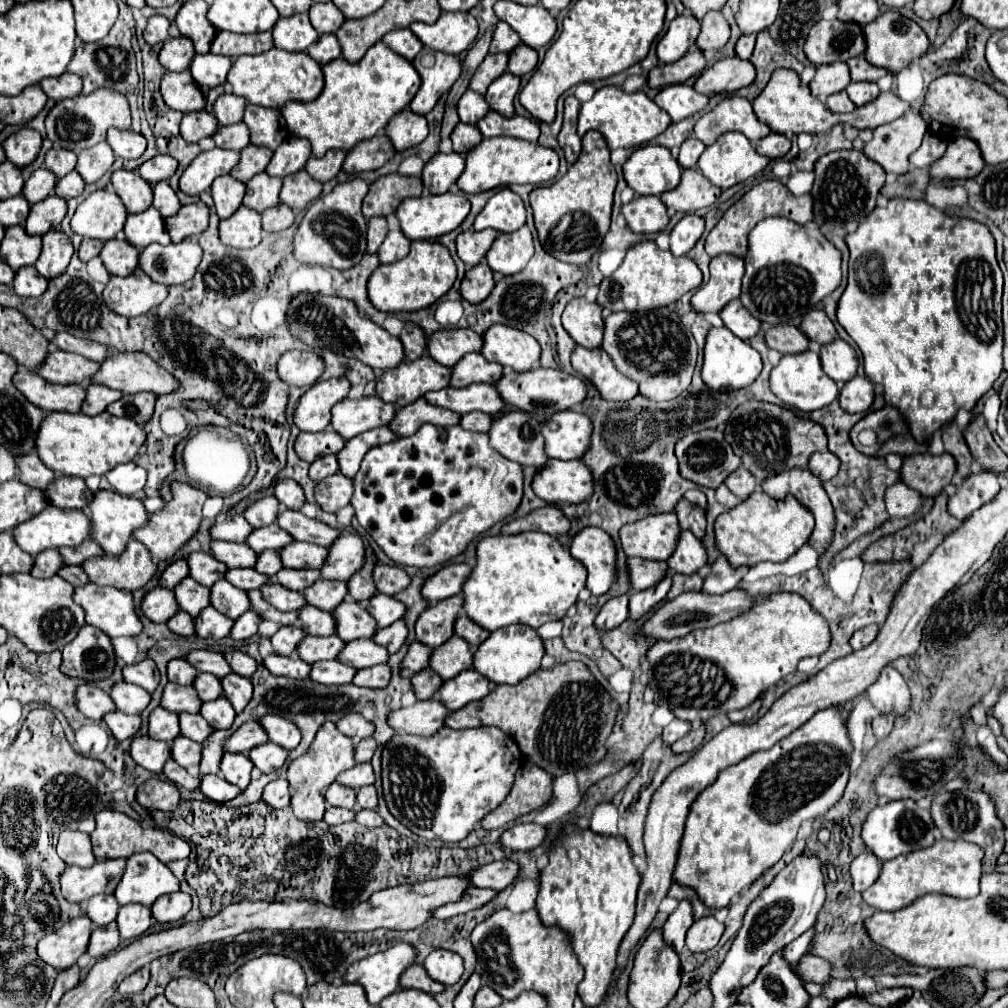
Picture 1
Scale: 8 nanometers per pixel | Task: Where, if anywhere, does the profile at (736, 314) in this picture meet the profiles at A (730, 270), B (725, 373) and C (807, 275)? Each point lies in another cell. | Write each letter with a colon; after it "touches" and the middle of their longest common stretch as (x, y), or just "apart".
A: touches (727, 303)
B: touches (734, 333)
C: touches (749, 311)

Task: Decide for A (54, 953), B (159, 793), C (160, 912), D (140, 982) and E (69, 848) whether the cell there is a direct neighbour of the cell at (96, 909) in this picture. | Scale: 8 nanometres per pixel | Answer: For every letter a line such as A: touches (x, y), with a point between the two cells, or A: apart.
A: touches (90, 920)
B: apart
C: apart
D: apart
E: apart

